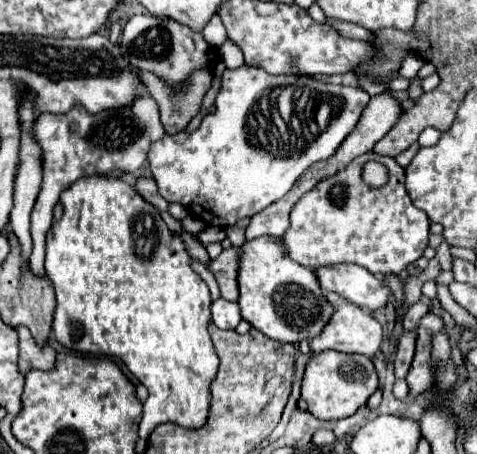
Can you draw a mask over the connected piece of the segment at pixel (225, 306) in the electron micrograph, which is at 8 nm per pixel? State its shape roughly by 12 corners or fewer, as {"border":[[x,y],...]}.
{"border":[[217,299],[211,321],[219,329],[235,329],[241,321],[237,301]]}

